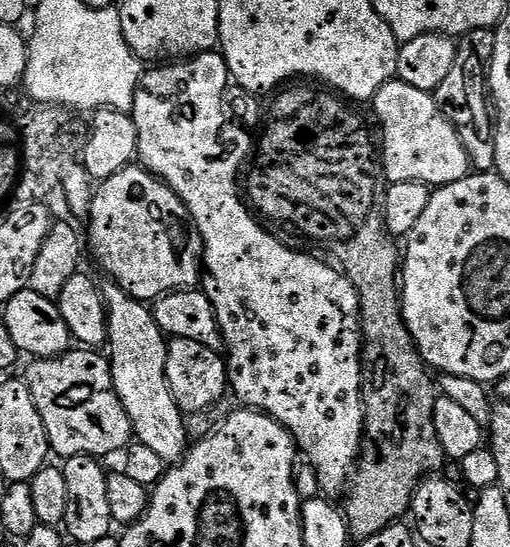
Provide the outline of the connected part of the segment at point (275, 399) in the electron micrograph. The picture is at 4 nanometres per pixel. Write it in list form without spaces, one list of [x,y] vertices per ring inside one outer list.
[[[219,51],[201,52],[199,56],[185,59],[183,62],[164,62],[159,66],[143,73],[140,77],[140,85],[136,88],[132,111],[130,113],[134,126],[138,130],[138,146],[136,155],[139,163],[147,168],[152,175],[163,180],[178,194],[178,198],[186,206],[186,210],[192,216],[200,237],[204,243],[204,254],[202,257],[202,290],[210,298],[214,306],[214,314],[218,326],[222,330],[224,339],[224,352],[228,365],[228,387],[231,395],[236,395],[241,400],[243,407],[248,410],[265,412],[273,416],[277,422],[283,424],[284,428],[295,440],[297,449],[304,452],[312,459],[312,468],[316,471],[316,480],[320,483],[319,491],[325,497],[336,498],[336,495],[343,493],[349,487],[350,477],[354,472],[354,465],[357,463],[361,447],[364,443],[364,401],[362,399],[362,337],[360,334],[360,299],[354,290],[354,286],[344,275],[339,267],[331,263],[323,264],[316,256],[307,256],[304,252],[295,252],[287,248],[276,236],[271,236],[265,225],[250,211],[249,205],[245,203],[236,193],[236,179],[240,176],[240,167],[249,163],[254,152],[254,136],[249,129],[240,127],[233,122],[224,106],[224,95],[230,83],[228,75],[228,64]]]

